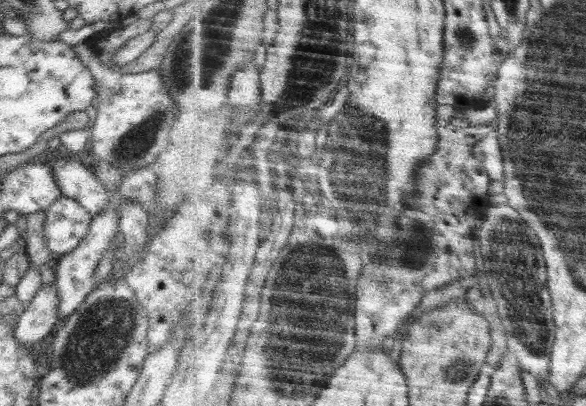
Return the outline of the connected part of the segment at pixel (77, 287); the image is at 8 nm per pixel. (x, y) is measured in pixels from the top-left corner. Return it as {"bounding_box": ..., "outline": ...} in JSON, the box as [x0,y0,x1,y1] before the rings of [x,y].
{"bounding_box":[55,202,119,323],"outline":[[[111,202],[103,213],[96,215],[90,223],[87,235],[80,241],[80,244],[74,250],[63,254],[55,265],[55,282],[58,295],[58,314],[60,323],[66,317],[69,317],[79,304],[96,287],[95,272],[98,263],[102,260],[105,250],[113,242],[113,238],[119,232],[119,216]]]}

